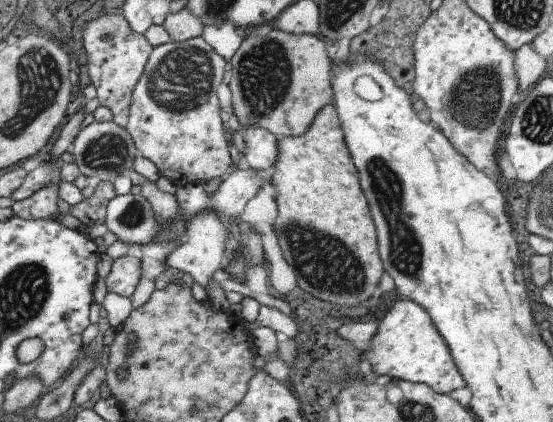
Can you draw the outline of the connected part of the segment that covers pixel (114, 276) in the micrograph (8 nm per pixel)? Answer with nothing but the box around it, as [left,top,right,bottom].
[105,255,143,298]

